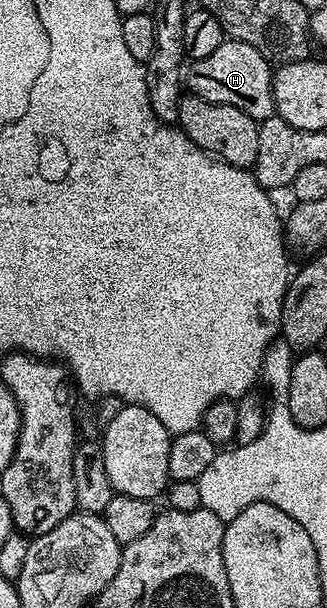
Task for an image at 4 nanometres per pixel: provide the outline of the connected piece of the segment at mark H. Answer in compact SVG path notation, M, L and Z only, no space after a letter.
M224 40L221 48L215 49L210 56L194 59L186 71L185 86L198 98L241 108L241 112L245 112L258 123L275 114L272 63L261 56L257 48L244 42Z

